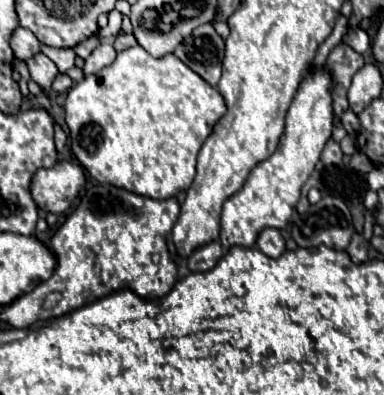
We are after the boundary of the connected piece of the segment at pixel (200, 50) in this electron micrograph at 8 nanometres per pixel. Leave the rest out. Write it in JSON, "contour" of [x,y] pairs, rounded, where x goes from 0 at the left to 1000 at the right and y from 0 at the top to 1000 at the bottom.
{"contour":[[[552,61],[516,66],[479,106],[469,106],[469,116],[458,116],[453,137],[563,223],[583,152],[583,101]]]}

